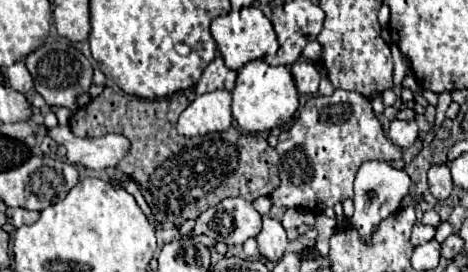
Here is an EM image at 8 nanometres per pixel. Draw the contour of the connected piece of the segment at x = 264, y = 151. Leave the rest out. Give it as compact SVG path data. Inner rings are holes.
M105 88L103 94L91 100L89 106L79 108L71 118L71 130L75 136L83 138L99 138L105 134L121 134L131 142L129 152L121 162L117 162L117 170L131 176L137 186L141 188L143 198L147 200L155 222L173 222L175 226L181 226L185 220L197 220L207 208L219 204L223 198L229 196L241 196L245 200L257 200L259 196L269 196L279 186L279 156L275 148L269 146L269 142L263 136L245 134L239 128L231 126L225 132L211 132L205 136L185 138L179 136L175 126L179 114L189 106L189 100L177 92L167 98L157 100L143 100L129 94L119 94L111 88Z

